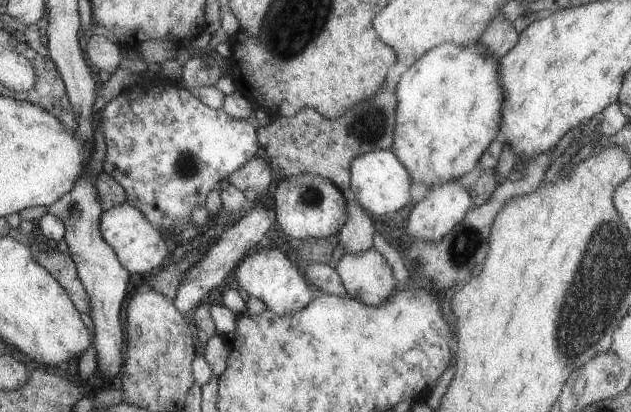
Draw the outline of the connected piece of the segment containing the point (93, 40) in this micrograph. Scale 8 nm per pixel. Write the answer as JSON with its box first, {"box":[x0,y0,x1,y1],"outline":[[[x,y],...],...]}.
{"box":[86,36,122,77],"outline":[[[87,36],[86,54],[89,62],[102,71],[103,77],[112,74],[118,67],[122,59],[119,48],[104,36]]]}

